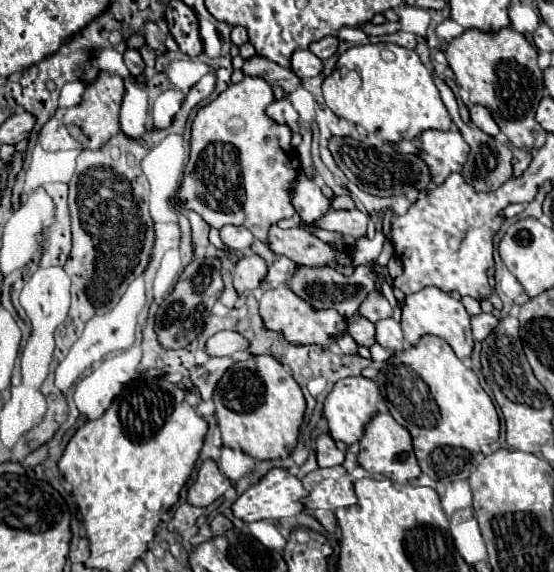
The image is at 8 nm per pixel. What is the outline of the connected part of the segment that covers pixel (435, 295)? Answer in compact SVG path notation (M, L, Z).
M425 287L419 293L407 295L401 309L403 309L401 327L403 327L403 333L405 333L405 341L409 345L417 345L417 341L423 335L437 335L453 347L453 351L459 359L471 357L471 353L473 353L473 335L471 335L471 325L469 325L471 315L465 311L461 301L453 299L449 293L445 293L437 287Z

